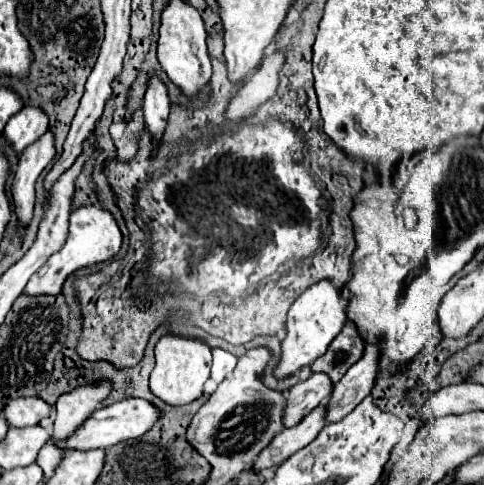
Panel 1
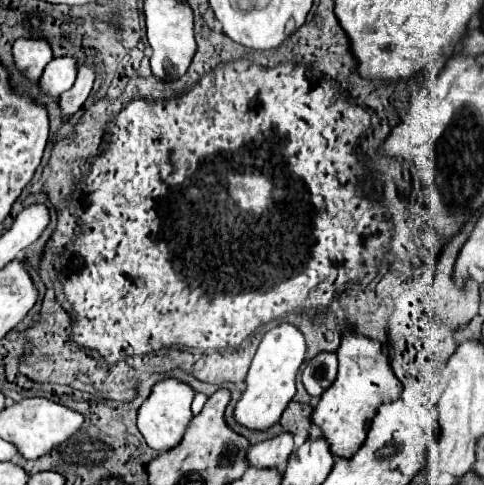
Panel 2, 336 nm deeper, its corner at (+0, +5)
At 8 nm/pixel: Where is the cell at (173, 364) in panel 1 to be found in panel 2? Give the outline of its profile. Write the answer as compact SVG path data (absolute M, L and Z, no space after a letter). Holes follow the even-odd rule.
M167 377L153 385L151 395L137 411L137 427L149 447L157 451L165 451L177 445L177 441L181 441L185 429L189 427L189 421L193 419L193 411L191 411L193 399L195 399L195 389L189 383L179 381L175 377Z

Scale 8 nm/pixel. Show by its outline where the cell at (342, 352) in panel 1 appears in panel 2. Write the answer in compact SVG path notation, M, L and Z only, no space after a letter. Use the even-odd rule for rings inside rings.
M321 351L317 353L317 357L305 363L301 379L309 395L319 397L325 389L331 387L335 375L337 375L337 355L331 351Z

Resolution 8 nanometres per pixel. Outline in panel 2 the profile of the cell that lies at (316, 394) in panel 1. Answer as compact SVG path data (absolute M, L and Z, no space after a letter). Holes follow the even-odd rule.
M283 431L267 441L255 443L249 453L249 465L253 467L275 467L275 469L283 469L287 465L289 453L293 453L295 449L295 435L291 431Z

